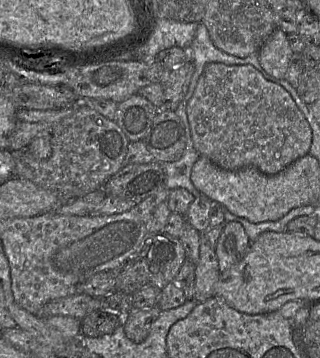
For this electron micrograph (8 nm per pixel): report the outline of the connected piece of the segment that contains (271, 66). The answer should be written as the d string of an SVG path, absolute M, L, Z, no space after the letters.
M280 28L275 29L258 50L262 68L277 79L285 79L292 54L287 34Z

